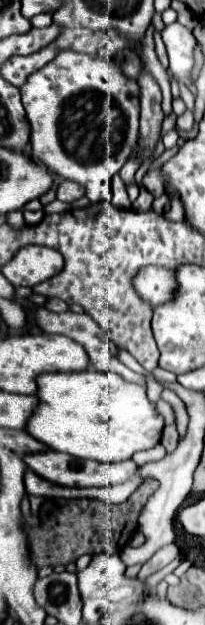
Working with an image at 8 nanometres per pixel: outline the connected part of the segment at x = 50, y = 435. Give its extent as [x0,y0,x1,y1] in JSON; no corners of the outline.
[28,370,164,462]

